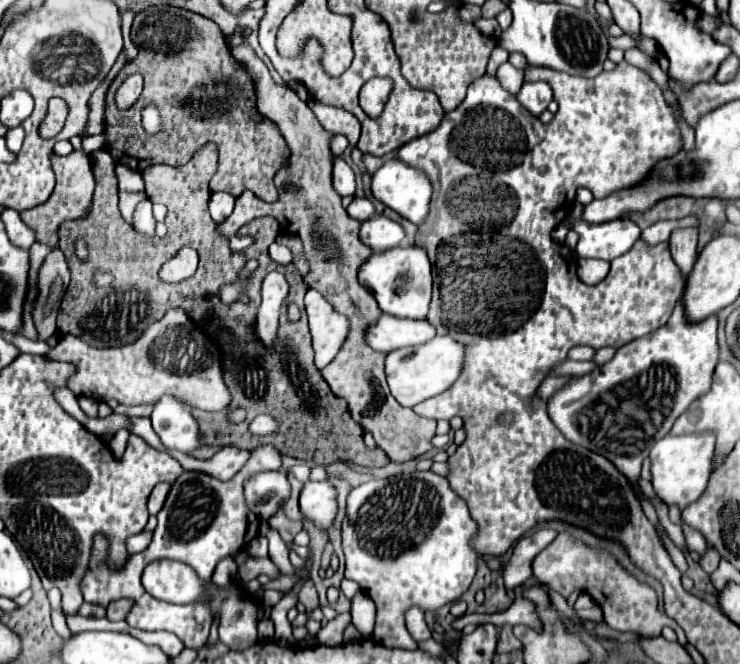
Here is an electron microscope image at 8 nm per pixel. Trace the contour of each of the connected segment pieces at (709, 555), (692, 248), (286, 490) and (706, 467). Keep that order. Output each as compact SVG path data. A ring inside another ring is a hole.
M710 546L710 552L706 552L704 558L700 558L700 566L702 566L708 574L712 574L712 572L718 568L718 562L720 562L720 556L718 556L716 548L712 548L712 546Z
M696 228L674 230L670 236L670 252L672 260L680 268L682 278L688 280L698 258L698 230Z
M260 472L246 482L246 504L262 520L274 516L286 496L290 496L290 484L282 472Z
M694 432L694 434L682 434L682 436L664 436L658 440L650 450L652 460L652 486L656 494L666 504L678 504L680 510L698 500L698 496L706 490L708 476L712 472L714 464L714 452L716 452L716 432Z

